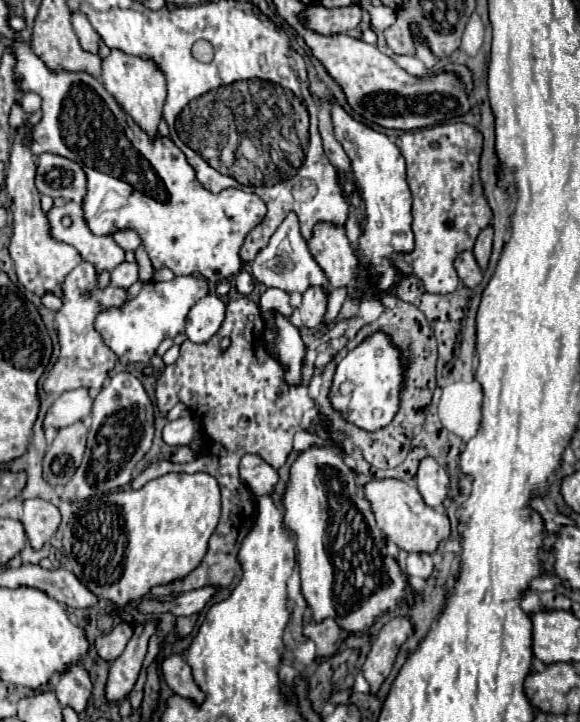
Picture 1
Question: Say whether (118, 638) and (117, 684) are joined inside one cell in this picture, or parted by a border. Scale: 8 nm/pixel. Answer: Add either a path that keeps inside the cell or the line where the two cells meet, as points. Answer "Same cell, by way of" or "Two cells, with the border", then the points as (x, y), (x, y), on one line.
Two cells, with the border (111, 663), (118, 656), (121, 656), (121, 653), (126, 649), (130, 638), (133, 636), (133, 627)

